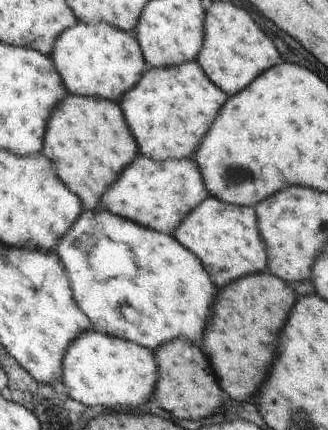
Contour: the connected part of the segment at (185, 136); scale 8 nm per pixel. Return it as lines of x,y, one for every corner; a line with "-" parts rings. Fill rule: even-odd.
196,61
170,68
150,68
135,86
123,95
118,105
138,144
139,153
154,161
191,159
226,103
227,95
212,84

